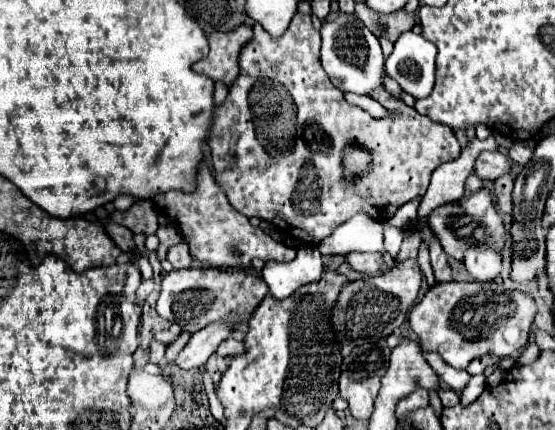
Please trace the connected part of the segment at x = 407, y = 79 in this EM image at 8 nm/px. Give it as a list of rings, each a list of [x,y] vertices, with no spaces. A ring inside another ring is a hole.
[[[405,31],[397,41],[393,53],[385,59],[385,73],[395,79],[403,91],[415,99],[431,93],[435,81],[437,47],[413,31]]]

